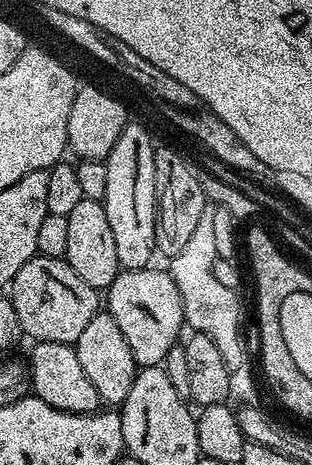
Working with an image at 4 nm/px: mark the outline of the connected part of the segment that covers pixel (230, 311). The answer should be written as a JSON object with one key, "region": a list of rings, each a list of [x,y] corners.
{"region":[[[208,204],[204,208],[204,212],[200,216],[200,221],[197,222],[191,238],[188,239],[188,245],[177,256],[169,259],[168,272],[172,276],[176,288],[180,288],[180,300],[184,304],[184,316],[186,317],[185,325],[195,334],[208,336],[208,340],[212,340],[212,344],[216,344],[216,348],[220,348],[220,356],[224,356],[224,364],[228,368],[231,395],[235,399],[238,397],[239,403],[250,404],[255,401],[254,374],[256,378],[256,366],[252,361],[251,347],[249,350],[246,347],[245,340],[242,339],[242,302],[238,299],[238,296],[240,296],[239,291],[224,288],[224,284],[220,284],[220,280],[216,280],[214,265],[218,263],[219,257],[218,226],[214,223],[214,206]]]}

